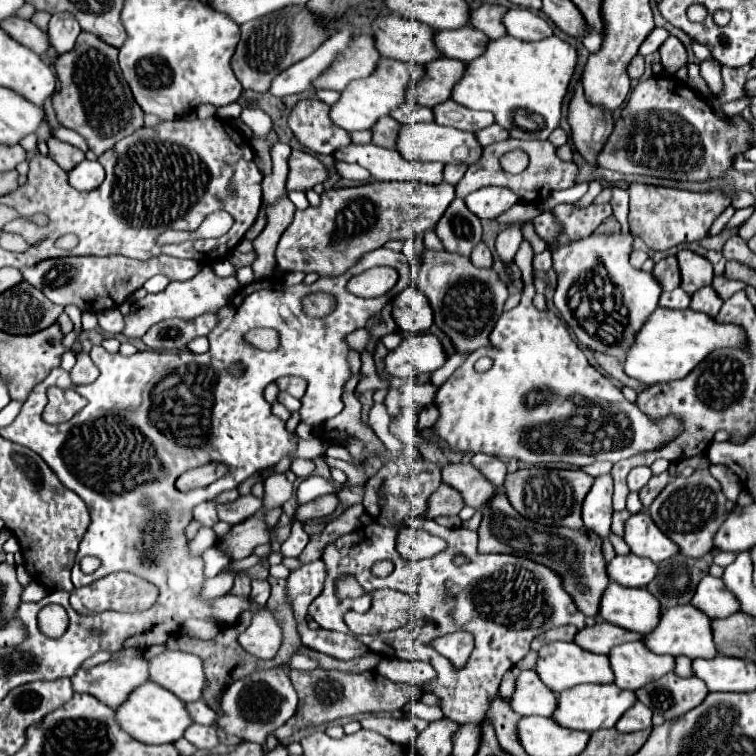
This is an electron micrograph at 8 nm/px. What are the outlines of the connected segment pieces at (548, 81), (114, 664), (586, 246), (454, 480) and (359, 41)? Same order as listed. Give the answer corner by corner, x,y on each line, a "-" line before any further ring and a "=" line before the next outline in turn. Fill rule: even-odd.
514,37
490,41
484,55
470,61
466,75
452,91
452,99
464,107
490,111
514,139
548,139
560,127
562,103
578,65
578,53
560,37
526,43
=
116,657
88,671
78,669
70,681
74,691
90,693
102,703
118,709
138,685
150,681
148,667
150,663
146,659
=
616,233
616,235
590,235
582,241
560,245
552,251
554,271
558,273
558,287
554,293
554,305
558,307
562,319
574,331
574,335
578,337
580,343
584,343
588,349
592,349
596,353
612,355
618,361
626,359
626,351
630,349
630,343
634,343
634,335
638,335
638,331
642,329
642,323
646,323
646,319
652,315
652,311
658,309
660,295
662,295
662,285
658,283
658,279
654,279
652,273
646,273
642,269
634,269
628,263
628,255
632,249
630,245
632,245
630,233
628,235
-
602,269
608,273
610,285
600,283
=
446,465
442,467
442,481
462,493
466,505
474,509
486,507
490,499
502,493
502,487
494,487
476,467
472,465
=
362,33
350,43
350,47
330,65
330,69
314,81
316,89
334,89
344,91
350,81
368,77
374,73
382,61
380,51
376,49
374,35

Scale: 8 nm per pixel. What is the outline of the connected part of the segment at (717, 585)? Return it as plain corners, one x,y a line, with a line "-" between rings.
706,575
700,581
692,597
692,605
704,611
710,619
722,619
726,615
732,615
734,611
740,611
738,601
734,599
734,595
730,595
722,579
716,579
712,575

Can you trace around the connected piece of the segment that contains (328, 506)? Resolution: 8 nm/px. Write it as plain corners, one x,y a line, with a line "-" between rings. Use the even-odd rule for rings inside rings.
322,495
320,499
314,499
306,505
300,505
296,509
296,519
300,521
306,521
306,519
324,519
324,517
330,517
336,507
338,507
338,495

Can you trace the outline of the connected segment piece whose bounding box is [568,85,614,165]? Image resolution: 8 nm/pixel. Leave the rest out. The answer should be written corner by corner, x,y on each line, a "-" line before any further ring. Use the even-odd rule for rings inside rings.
582,85
576,87
576,93
570,101
568,123
572,127
572,141
576,151
586,159
588,165
596,165
598,151
602,151
606,139
612,133
612,113
600,111
586,103

